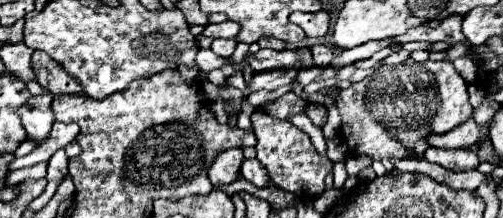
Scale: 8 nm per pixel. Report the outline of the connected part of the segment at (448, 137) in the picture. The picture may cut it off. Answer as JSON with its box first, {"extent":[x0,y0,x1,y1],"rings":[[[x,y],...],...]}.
{"extent":[430,117,482,149],"rings":[[[470,117],[468,121],[464,121],[462,125],[454,127],[452,131],[444,133],[444,135],[432,135],[430,145],[432,147],[448,147],[448,149],[460,149],[460,147],[472,147],[478,143],[482,135],[482,127]]]}

